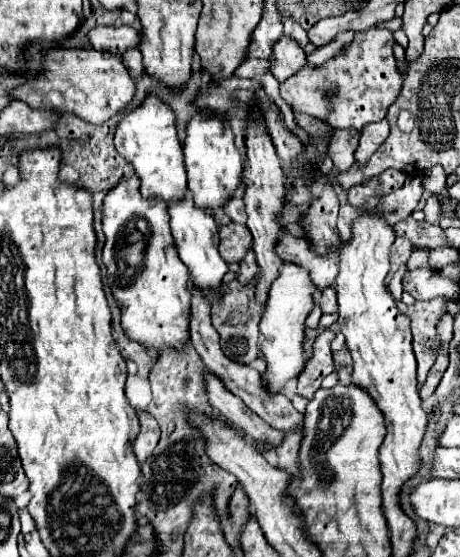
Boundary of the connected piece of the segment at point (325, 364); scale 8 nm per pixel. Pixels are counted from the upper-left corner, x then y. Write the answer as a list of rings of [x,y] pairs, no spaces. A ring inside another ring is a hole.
[[[332,327],[322,329],[318,333],[318,337],[314,341],[312,357],[306,361],[304,371],[298,375],[298,395],[310,399],[314,395],[314,391],[320,389],[322,379],[334,371],[332,351],[330,351],[330,343],[334,337],[336,337],[336,331]]]

